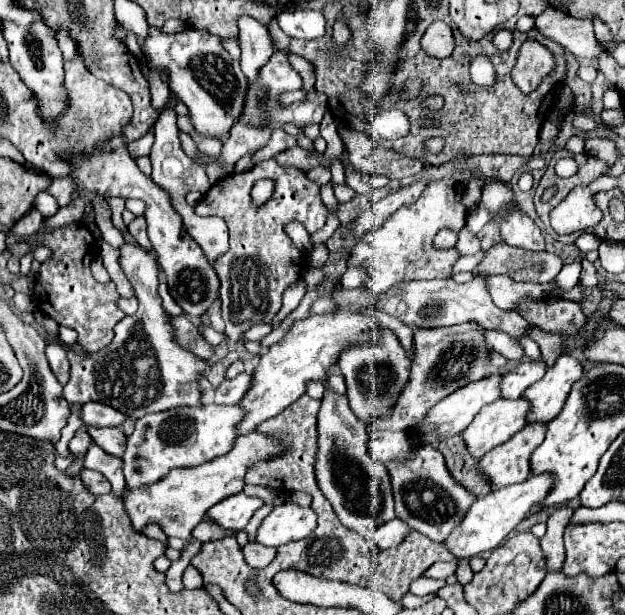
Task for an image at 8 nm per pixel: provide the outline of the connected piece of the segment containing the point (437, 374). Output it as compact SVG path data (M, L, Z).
M463 323L443 329L415 329L415 349L413 349L413 367L409 383L405 385L393 415L385 421L377 421L377 429L401 431L417 425L419 421L423 421L429 409L437 405L441 399L445 399L449 393L471 381L483 379L485 359L487 359L487 343L481 325Z

